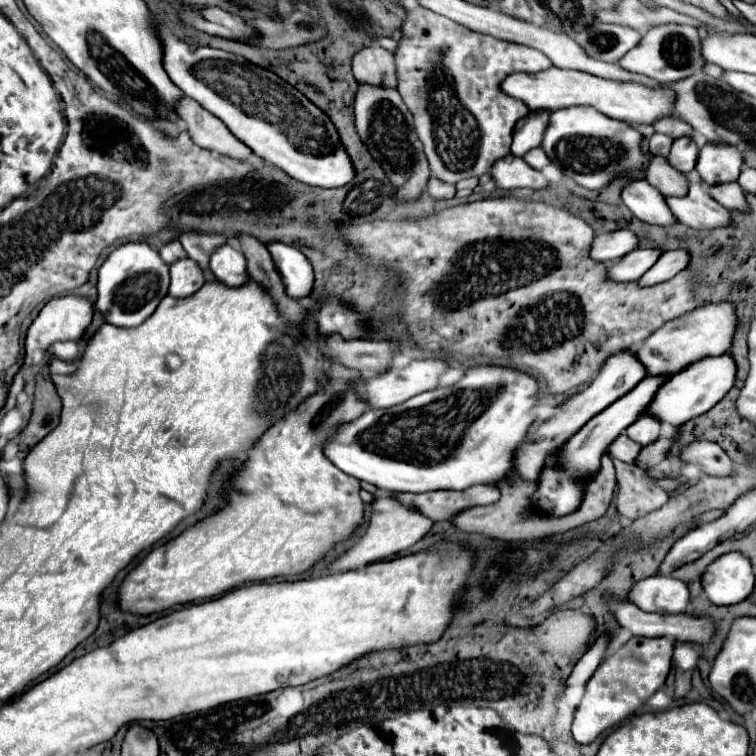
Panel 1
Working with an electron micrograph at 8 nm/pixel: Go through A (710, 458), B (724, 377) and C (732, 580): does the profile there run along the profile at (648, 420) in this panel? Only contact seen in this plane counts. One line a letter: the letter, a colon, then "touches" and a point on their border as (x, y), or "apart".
A: apart
B: touches (655, 415)
C: apart

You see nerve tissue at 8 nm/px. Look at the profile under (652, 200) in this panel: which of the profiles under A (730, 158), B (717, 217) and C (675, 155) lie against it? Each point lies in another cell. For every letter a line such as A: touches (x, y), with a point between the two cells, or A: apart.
A: apart
B: touches (669, 209)
C: apart

